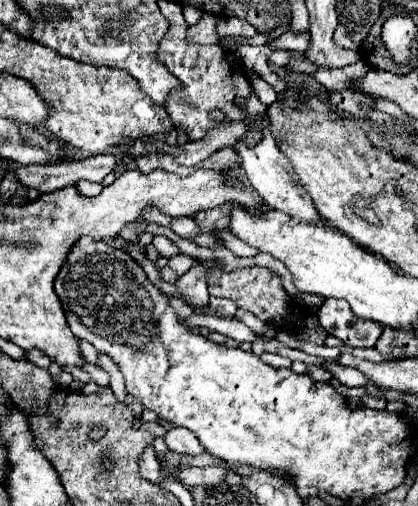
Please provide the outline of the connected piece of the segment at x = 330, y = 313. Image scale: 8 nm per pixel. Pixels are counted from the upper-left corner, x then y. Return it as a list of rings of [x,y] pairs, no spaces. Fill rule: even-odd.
[[[324,300],[318,318],[328,334],[334,334],[344,344],[358,348],[374,346],[384,330],[372,320],[360,320],[358,316],[352,316],[352,310],[344,300]]]

